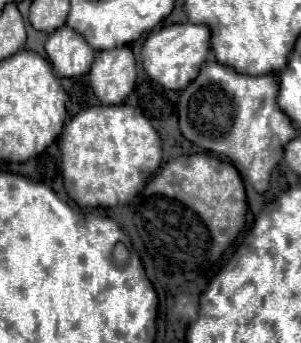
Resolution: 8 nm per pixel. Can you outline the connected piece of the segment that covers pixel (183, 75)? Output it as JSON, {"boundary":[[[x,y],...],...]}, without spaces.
{"boundary":[[[191,22],[171,24],[171,26],[163,26],[157,32],[151,32],[141,50],[145,72],[153,82],[161,84],[163,88],[181,92],[199,74],[199,68],[203,66],[209,52],[209,36],[211,30],[205,24],[191,24]]]}

